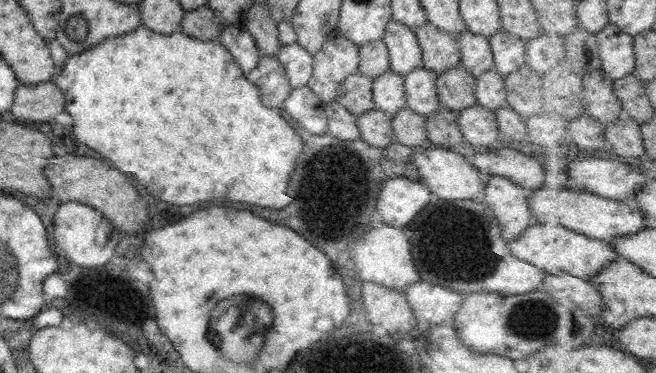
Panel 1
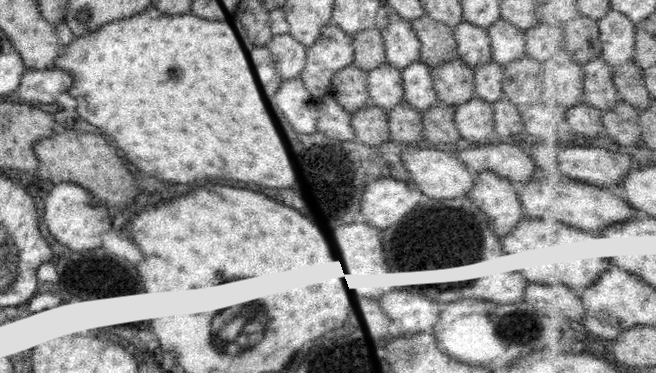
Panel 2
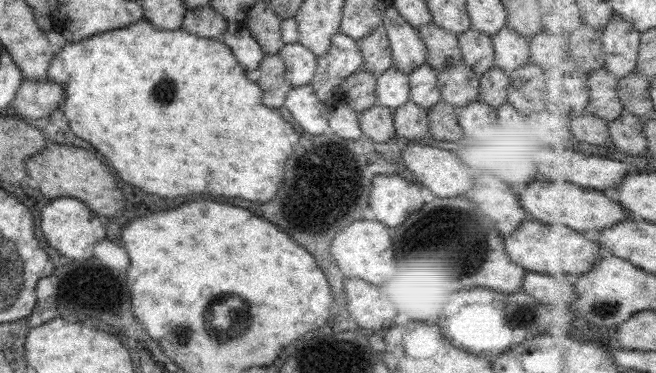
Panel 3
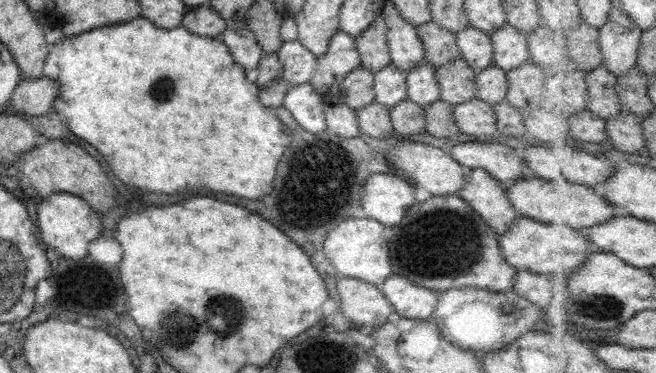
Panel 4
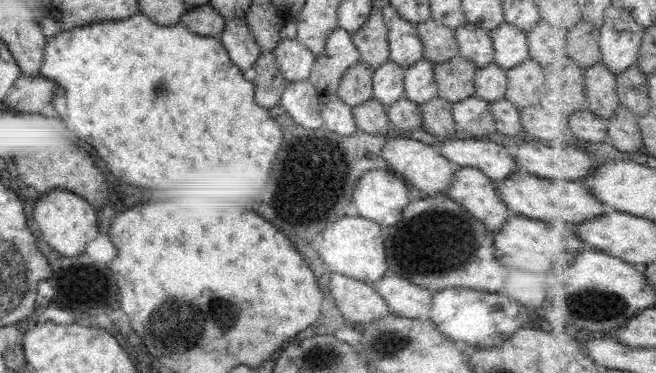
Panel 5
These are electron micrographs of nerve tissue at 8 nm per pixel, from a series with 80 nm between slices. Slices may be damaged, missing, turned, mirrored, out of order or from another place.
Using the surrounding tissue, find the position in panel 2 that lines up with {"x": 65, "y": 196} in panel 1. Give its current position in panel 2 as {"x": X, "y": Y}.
{"x": 60, "y": 178}

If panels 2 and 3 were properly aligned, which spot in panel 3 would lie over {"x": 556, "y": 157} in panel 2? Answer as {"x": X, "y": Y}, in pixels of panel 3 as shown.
{"x": 564, "y": 165}

